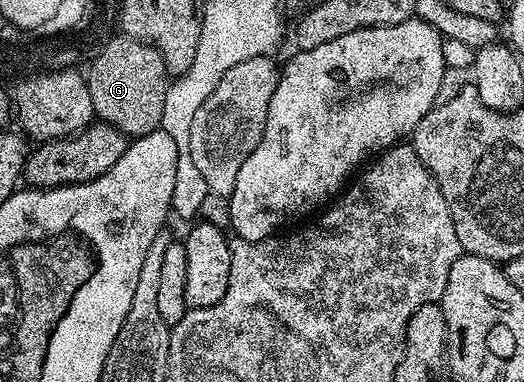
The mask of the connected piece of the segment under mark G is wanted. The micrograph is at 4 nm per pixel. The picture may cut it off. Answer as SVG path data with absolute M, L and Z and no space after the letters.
M113 36L87 69L93 113L98 119L119 128L130 139L142 138L158 129L163 116L163 100L171 81L163 56L154 46L128 36Z

